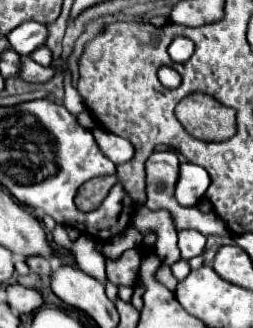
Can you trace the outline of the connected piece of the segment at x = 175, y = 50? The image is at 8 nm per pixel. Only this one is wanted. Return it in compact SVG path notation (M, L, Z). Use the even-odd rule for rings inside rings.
M177 36L168 47L168 53L175 63L187 61L195 50L195 44L189 38Z

